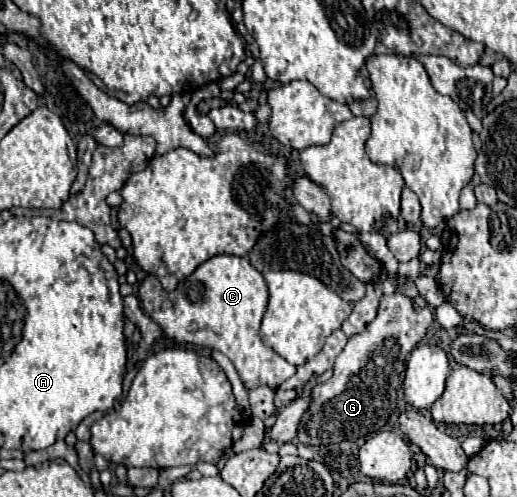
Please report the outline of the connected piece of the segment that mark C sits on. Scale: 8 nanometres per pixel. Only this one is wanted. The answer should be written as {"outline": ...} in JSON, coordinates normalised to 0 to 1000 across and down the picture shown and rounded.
{"outline":[[[441,511],[414,515],[352,563],[337,588],[321,588],[309,575],[306,604],[298,604],[298,563],[306,563],[298,551],[279,559],[267,579],[267,604],[275,604],[275,624],[290,628],[290,640],[313,656],[325,680],[426,704],[449,724],[476,781],[507,773],[538,781],[573,748],[565,732],[518,700],[503,680],[503,644],[518,608],[518,575],[476,519]]]}

